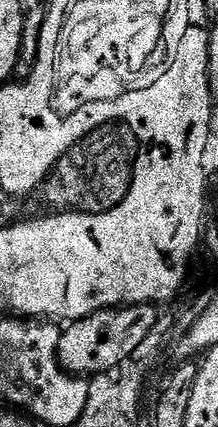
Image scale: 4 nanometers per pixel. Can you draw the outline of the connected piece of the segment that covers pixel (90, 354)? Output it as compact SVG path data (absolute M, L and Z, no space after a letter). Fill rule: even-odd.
M152 303L104 308L87 318L72 321L59 338L57 357L62 368L82 378L94 378L120 369L126 362L132 361L136 347L155 326L159 312L153 308L156 307Z

